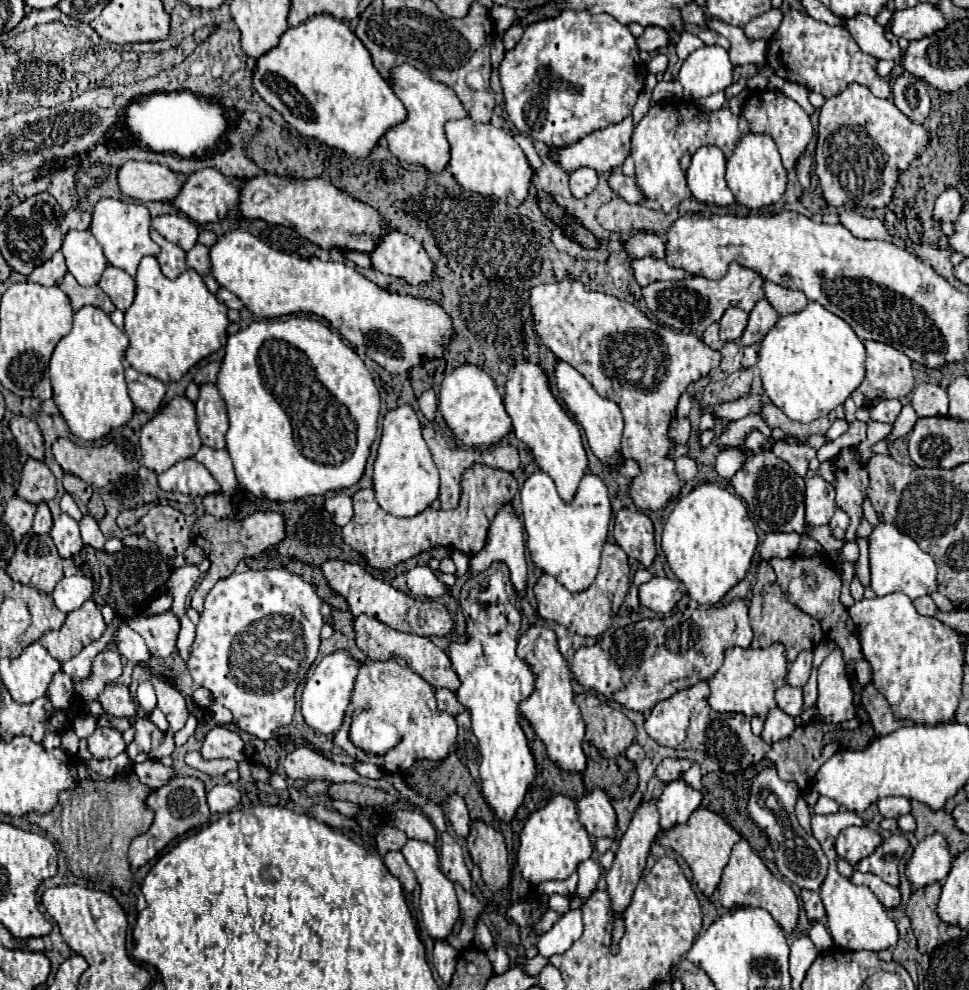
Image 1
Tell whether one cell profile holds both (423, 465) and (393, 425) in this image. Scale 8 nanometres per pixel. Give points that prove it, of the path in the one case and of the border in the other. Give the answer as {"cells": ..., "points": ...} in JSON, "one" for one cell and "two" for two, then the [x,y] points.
{"cells":"one","points":[[420,453],[399,438]]}

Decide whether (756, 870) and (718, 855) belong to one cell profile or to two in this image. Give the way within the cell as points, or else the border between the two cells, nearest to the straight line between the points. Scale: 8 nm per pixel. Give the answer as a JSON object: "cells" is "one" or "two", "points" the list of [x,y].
{"cells":"two","points":[[717,890],[732,849],[741,839]]}

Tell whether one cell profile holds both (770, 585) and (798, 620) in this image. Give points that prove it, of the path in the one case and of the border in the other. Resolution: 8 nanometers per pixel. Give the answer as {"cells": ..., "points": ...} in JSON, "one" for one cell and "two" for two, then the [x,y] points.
{"cells":"one","points":[[779,606]]}

